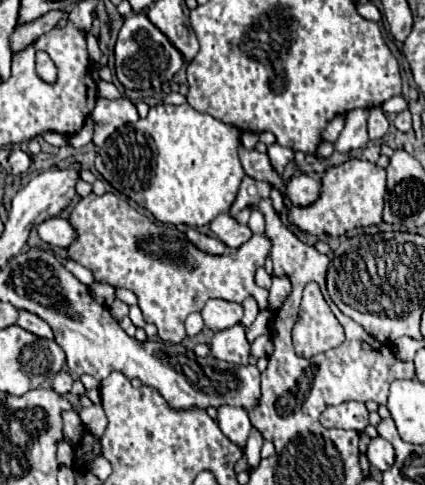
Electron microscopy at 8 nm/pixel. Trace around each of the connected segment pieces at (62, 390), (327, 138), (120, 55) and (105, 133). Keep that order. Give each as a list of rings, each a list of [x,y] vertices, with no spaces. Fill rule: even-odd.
[[[59,370],[53,380],[51,380],[51,388],[57,392],[57,394],[67,394],[71,392],[71,384],[73,384],[73,378],[65,372],[65,370]]]
[[[335,116],[335,118],[325,126],[325,130],[323,130],[323,134],[321,134],[321,142],[331,142],[331,144],[335,144],[339,132],[343,130],[343,124],[345,124],[345,118],[343,118],[343,116]]]
[[[143,12],[133,14],[131,18],[125,18],[115,44],[117,78],[125,88],[129,90],[159,88],[163,82],[171,80],[181,66],[183,66],[183,58],[177,52],[177,48],[171,46],[167,36],[163,36],[163,32],[159,32],[159,28],[155,28]]]
[[[99,98],[93,110],[93,120],[95,120],[93,144],[101,146],[119,126],[127,122],[137,122],[139,114],[135,104],[127,98],[119,98],[119,100]]]

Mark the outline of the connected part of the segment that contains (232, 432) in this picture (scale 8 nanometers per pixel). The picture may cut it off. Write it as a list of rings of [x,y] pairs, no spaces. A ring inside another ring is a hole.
[[[219,408],[219,428],[221,432],[237,444],[241,450],[245,450],[249,432],[251,432],[251,422],[247,412],[243,408]]]

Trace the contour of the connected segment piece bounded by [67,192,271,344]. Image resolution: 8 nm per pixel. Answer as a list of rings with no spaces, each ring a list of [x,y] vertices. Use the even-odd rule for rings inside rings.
[[[105,192],[103,196],[89,194],[81,198],[69,216],[71,226],[77,232],[75,242],[67,248],[67,254],[71,260],[83,264],[93,272],[93,278],[97,282],[107,282],[113,288],[127,288],[139,298],[139,308],[143,312],[145,322],[151,322],[159,328],[159,338],[165,342],[179,344],[187,334],[185,334],[185,318],[191,312],[201,312],[205,302],[209,298],[221,298],[229,302],[243,302],[245,298],[253,296],[259,304],[261,310],[267,308],[267,296],[269,292],[261,286],[255,284],[255,272],[265,264],[265,258],[271,250],[271,240],[267,236],[253,236],[249,242],[245,242],[235,256],[223,254],[223,256],[213,256],[203,250],[199,250],[195,244],[191,244],[183,232],[179,232],[171,224],[159,224],[145,214],[137,212],[131,208],[125,200],[117,198],[113,192]]]

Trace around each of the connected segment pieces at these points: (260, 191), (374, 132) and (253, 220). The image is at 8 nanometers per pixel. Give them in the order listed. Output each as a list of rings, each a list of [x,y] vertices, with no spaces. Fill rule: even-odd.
[[[245,176],[241,182],[241,188],[237,192],[237,198],[229,208],[229,214],[235,216],[237,212],[241,212],[245,208],[251,208],[251,210],[257,208],[259,200],[269,198],[269,192],[271,192],[271,186],[267,182],[257,182],[257,180],[251,180],[249,176]]]
[[[377,106],[377,108],[371,108],[371,114],[369,114],[369,138],[371,140],[379,140],[385,136],[389,128],[389,122],[383,114],[383,110]]]
[[[253,210],[247,226],[251,228],[253,234],[263,234],[263,232],[265,232],[265,220],[263,220],[263,214],[261,214],[259,210]]]

